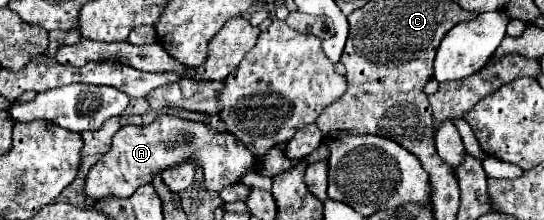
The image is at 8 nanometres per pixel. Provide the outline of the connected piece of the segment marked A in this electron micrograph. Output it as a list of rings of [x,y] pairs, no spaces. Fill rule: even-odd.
[[[162,114],[150,126],[122,126],[112,138],[110,150],[90,168],[84,182],[84,192],[94,202],[100,202],[108,196],[128,198],[136,192],[138,186],[152,182],[152,176],[156,172],[162,172],[164,168],[170,168],[184,160],[202,164],[206,178],[204,184],[212,192],[220,192],[224,186],[236,184],[238,178],[258,162],[256,156],[232,134],[216,134],[204,124]]]

